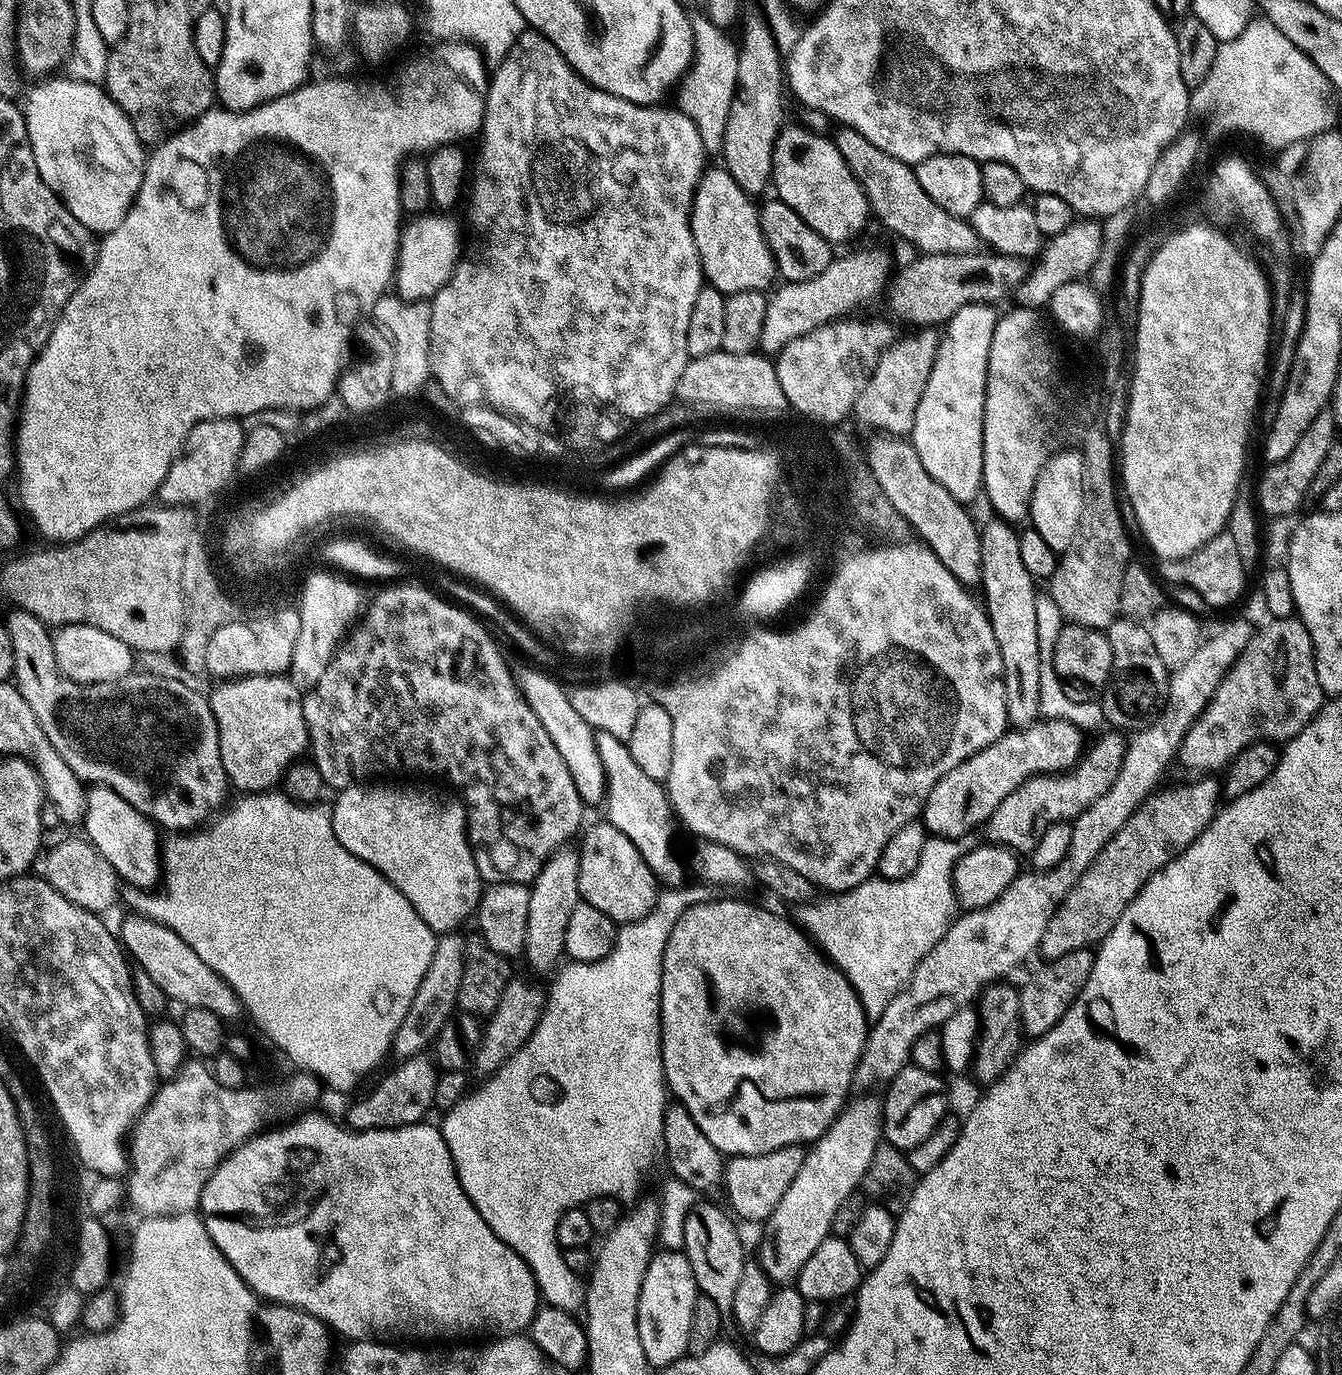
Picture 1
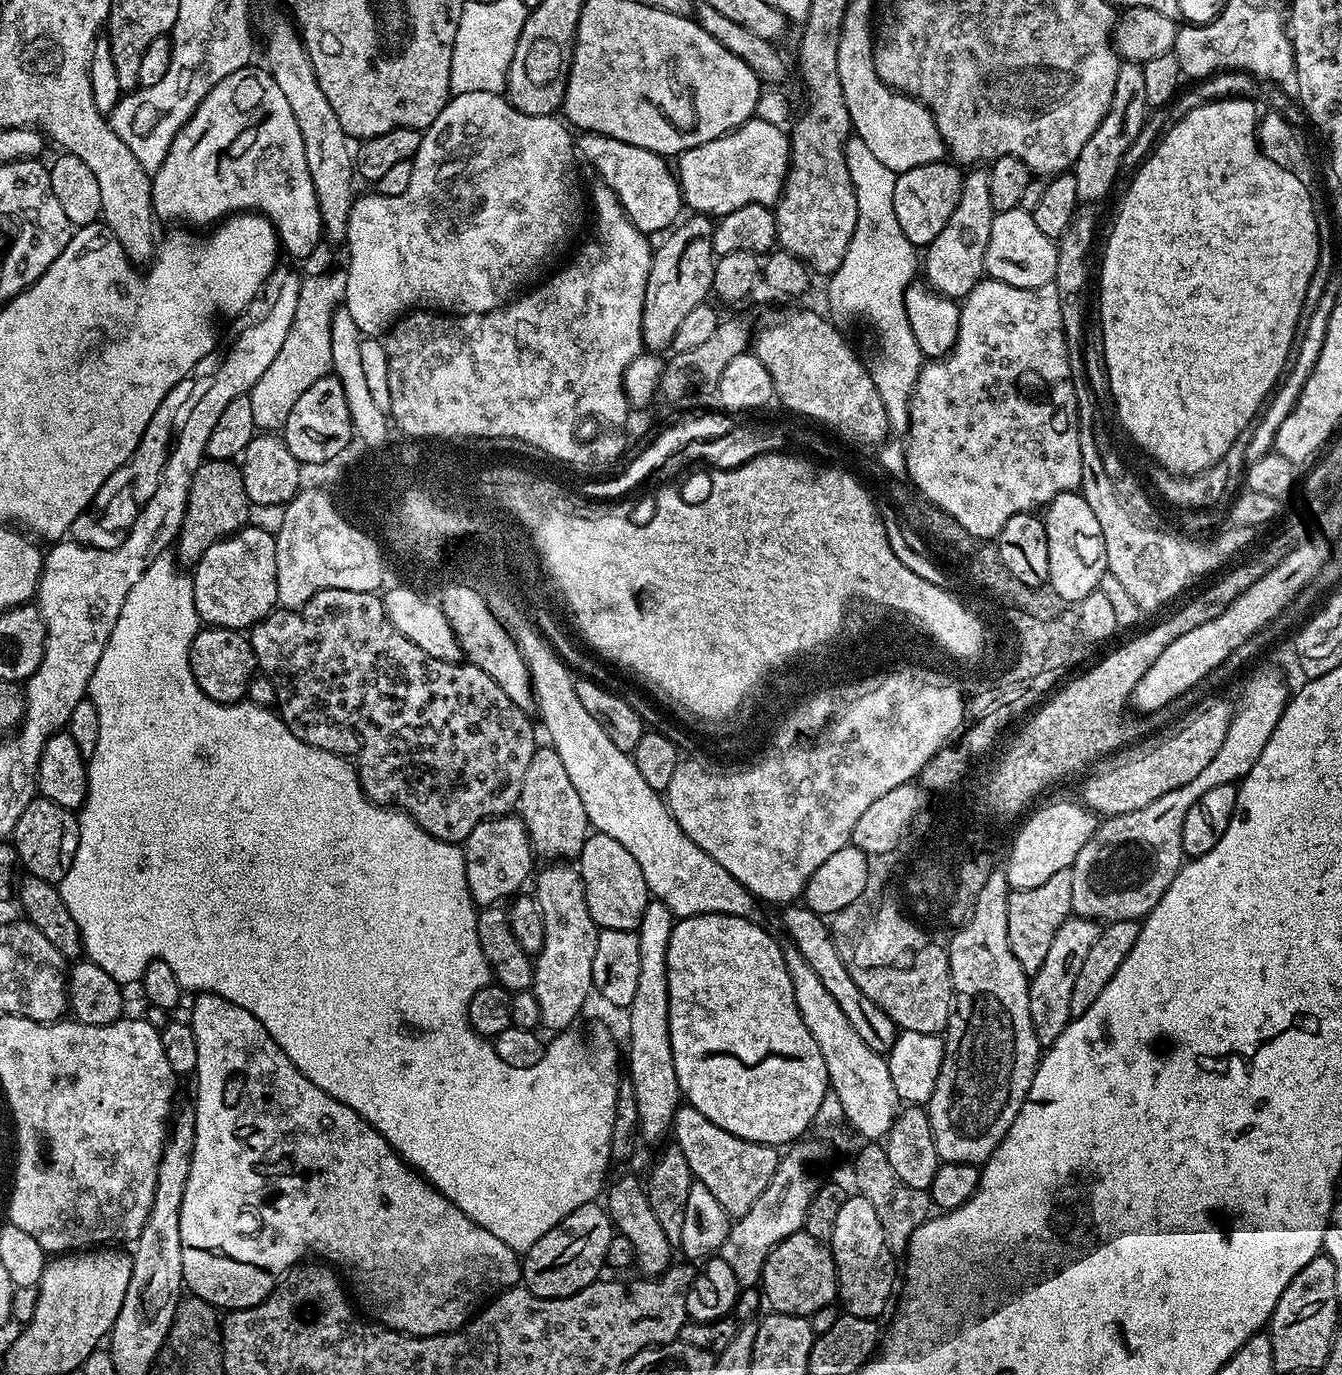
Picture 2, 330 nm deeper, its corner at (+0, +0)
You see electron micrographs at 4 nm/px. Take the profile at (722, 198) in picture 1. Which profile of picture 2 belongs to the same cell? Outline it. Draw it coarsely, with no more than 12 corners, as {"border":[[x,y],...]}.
{"border":[[597,132],[578,152],[638,230],[663,233],[685,207],[665,157]]}

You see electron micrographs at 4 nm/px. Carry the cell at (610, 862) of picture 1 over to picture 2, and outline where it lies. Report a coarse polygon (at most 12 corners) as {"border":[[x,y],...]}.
{"border":[[593,831],[578,857],[597,928],[635,932],[650,893],[634,854]]}

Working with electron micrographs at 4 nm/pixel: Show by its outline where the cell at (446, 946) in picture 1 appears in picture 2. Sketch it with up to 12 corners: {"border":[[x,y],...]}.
{"border":[[519,815],[478,822],[462,847],[478,906],[515,897],[533,875]]}

